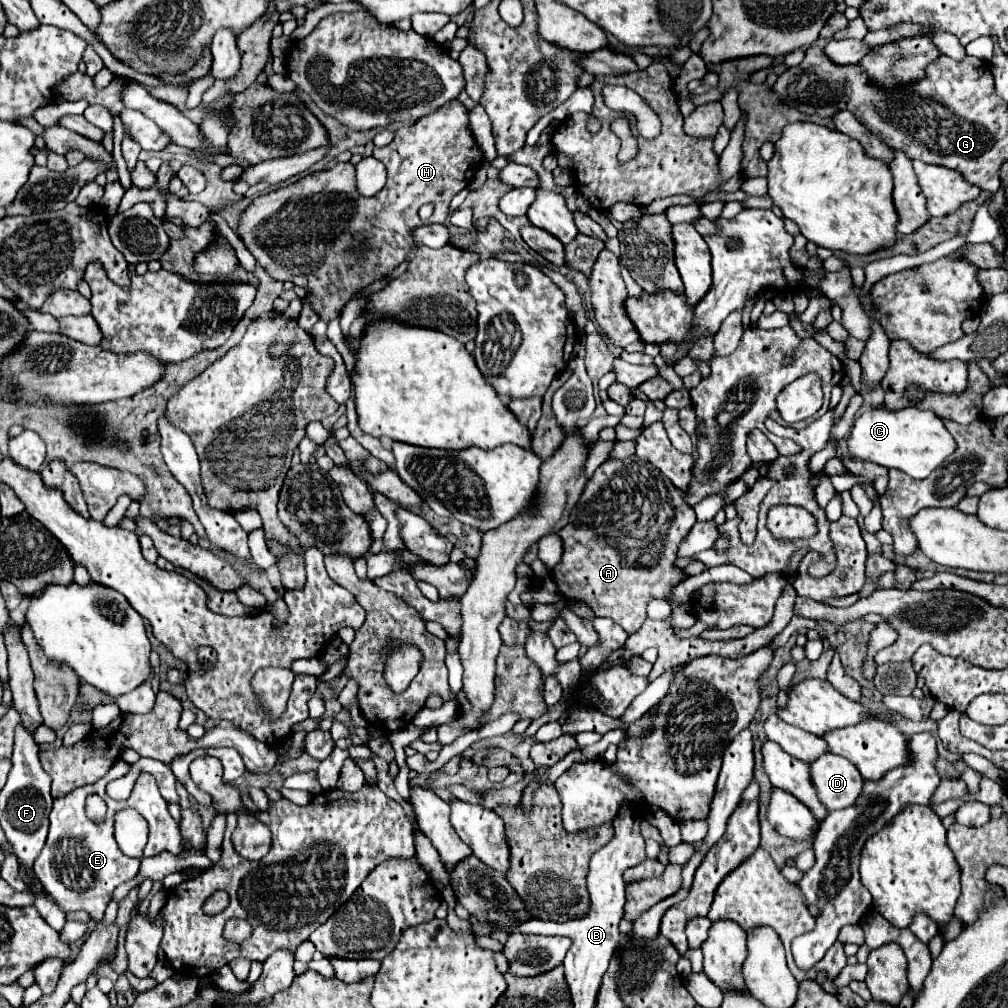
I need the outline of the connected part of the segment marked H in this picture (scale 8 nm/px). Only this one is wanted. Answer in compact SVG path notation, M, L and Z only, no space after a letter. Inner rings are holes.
M453 99L447 103L447 107L441 107L439 111L419 119L411 127L397 129L395 139L385 147L375 147L373 157L383 161L387 167L387 185L373 197L363 197L357 191L355 165L347 161L337 163L333 169L311 173L283 189L259 195L239 217L237 235L255 257L257 265L261 265L275 281L291 281L299 287L305 287L305 301L325 323L331 323L339 317L343 303L347 303L355 291L387 277L405 261L405 257L409 257L415 247L413 231L425 223L417 215L419 207L423 203L435 203L429 223L445 223L449 215L449 201L471 183L477 169L485 163L483 149L477 145L477 139L469 127L469 109L459 99ZM363 239L367 239L371 247L367 257L357 259L345 253L351 245L357 247Z

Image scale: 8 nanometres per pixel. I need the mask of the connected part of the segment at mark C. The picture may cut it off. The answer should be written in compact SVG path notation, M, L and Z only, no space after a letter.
M907 407L899 411L871 409L861 413L847 437L847 447L853 459L871 461L887 469L899 469L913 479L925 479L955 451L955 441L937 415L917 407Z

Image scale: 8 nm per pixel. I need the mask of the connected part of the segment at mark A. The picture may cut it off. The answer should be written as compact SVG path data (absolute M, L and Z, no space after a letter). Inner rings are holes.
M631 455L631 457L623 459L623 461L617 461L617 459L605 461L605 463L595 471L595 475L587 481L587 485L585 485L585 489L583 489L583 493L581 493L581 497L579 497L579 503L577 503L577 505L573 507L573 511L571 511L569 523L559 531L559 537L563 539L563 559L553 567L551 575L553 575L555 585L557 585L557 589L559 589L559 593L561 593L563 597L573 599L573 601L583 601L583 603L587 603L587 605L593 609L593 613L595 613L597 617L609 617L609 619L613 619L617 625L621 625L627 633L635 633L635 631L643 625L643 621L647 619L647 613L645 613L645 611L647 611L647 603L649 603L651 599L665 599L677 583L681 583L681 581L685 581L685 579L689 577L685 569L675 567L675 561L677 561L679 545L681 545L681 541L687 537L687 533L691 531L693 525L695 525L695 511L693 511L693 507L687 505L687 501L683 499L683 493L681 493L659 469L653 469L651 463L647 463L647 461L643 461L643 459L635 459L635 455ZM635 501L643 501L643 513L635 507Z

